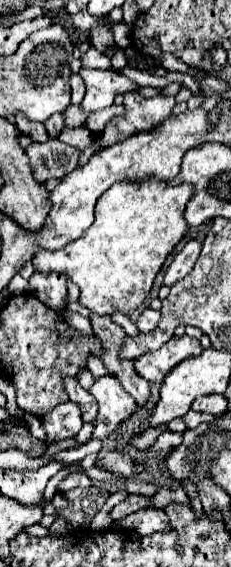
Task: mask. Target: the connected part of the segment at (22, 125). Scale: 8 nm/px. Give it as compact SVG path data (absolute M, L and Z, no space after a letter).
M16 114L16 126L18 126L18 130L22 134L28 134L32 138L32 142L46 142L50 138L44 124L30 122L24 114Z

